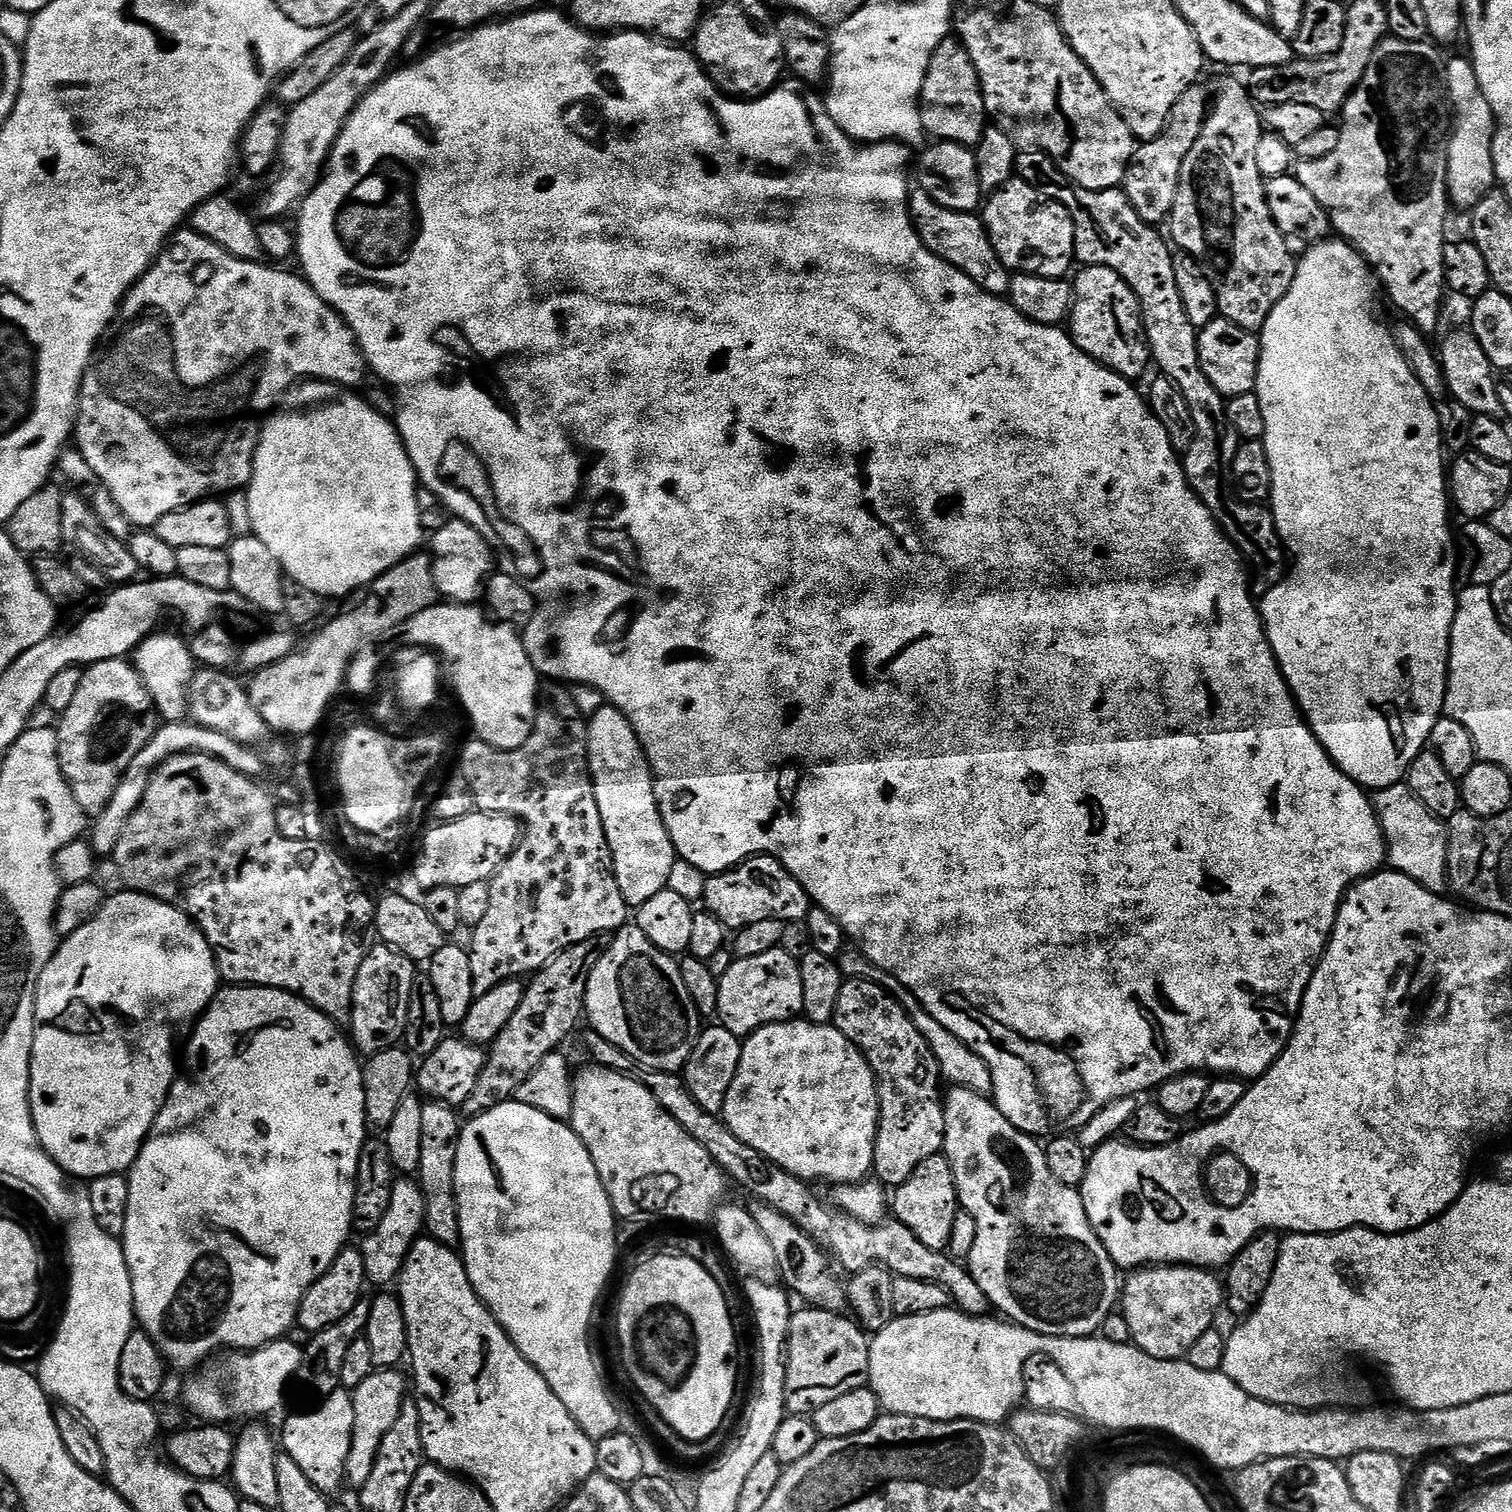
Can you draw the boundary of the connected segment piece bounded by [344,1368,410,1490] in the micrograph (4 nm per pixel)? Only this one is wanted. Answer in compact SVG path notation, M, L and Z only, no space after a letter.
M381 1368L374 1370L366 1382L351 1389L354 1402L354 1434L350 1442L350 1458L346 1458L345 1481L353 1484L358 1490L370 1478L370 1470L374 1470L374 1462L378 1458L378 1446L382 1446L382 1438L386 1438L390 1426L394 1426L395 1419L410 1392L410 1384L405 1376L396 1368Z

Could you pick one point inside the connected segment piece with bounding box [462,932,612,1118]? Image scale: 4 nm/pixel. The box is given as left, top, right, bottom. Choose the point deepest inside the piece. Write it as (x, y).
(553, 1002)

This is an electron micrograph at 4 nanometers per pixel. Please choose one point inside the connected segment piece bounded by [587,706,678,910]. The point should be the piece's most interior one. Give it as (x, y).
(642, 851)

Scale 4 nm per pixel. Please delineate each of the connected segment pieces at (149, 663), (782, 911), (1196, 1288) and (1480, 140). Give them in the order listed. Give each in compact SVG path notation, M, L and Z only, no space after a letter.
M157 630L136 647L134 667L142 678L146 690L152 699L152 707L165 721L184 720L189 715L188 688L198 671L198 665L192 656L187 639L175 636L172 632Z
M763 854L751 856L750 859L743 860L726 872L709 875L702 904L707 911L713 912L728 930L739 930L750 926L750 922L762 922L766 918L778 918L785 922L804 922L808 919L810 907L808 891L784 869L784 865L775 856Z
M1187 1264L1171 1266L1145 1266L1129 1271L1128 1281L1122 1284L1122 1295L1118 1300L1118 1308L1130 1326L1132 1343L1159 1360L1183 1360L1188 1355L1190 1346L1206 1334L1217 1323L1216 1315L1226 1304L1226 1288L1215 1271L1207 1268L1193 1268Z
M1449 59L1446 64L1446 78L1454 109L1454 131L1448 151L1448 195L1455 207L1457 204L1460 208L1471 210L1476 207L1476 203L1490 191L1494 184L1496 167L1492 161L1492 139L1496 137L1496 116L1492 112L1490 102L1486 102L1486 94L1482 94L1482 90L1478 86L1478 74L1474 70L1471 59Z

